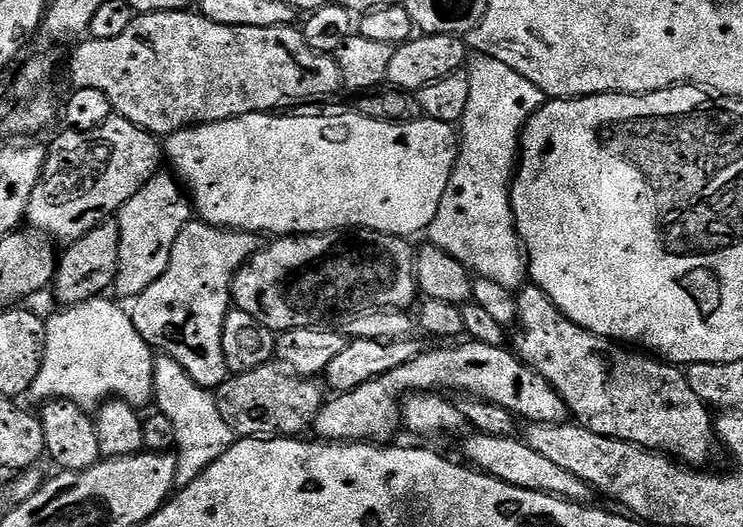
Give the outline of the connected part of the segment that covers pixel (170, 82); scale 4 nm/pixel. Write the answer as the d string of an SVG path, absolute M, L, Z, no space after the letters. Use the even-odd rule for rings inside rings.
M189 10L186 12L145 12L137 15L126 26L125 32L118 34L118 38L102 38L94 40L84 38L75 45L72 57L68 60L68 76L72 79L71 87L89 88L90 90L102 90L106 98L110 98L112 111L115 115L126 118L134 122L142 130L151 132L157 138L167 138L173 132L190 128L193 124L213 124L222 122L230 118L238 118L246 114L255 112L275 113L283 104L288 104L291 100L320 100L323 96L332 96L336 91L341 91L342 81L340 79L340 68L336 65L335 55L310 50L310 42L306 42L303 31L296 26L274 26L273 28L263 28L262 26L222 26L213 20L207 20L200 15L199 11Z

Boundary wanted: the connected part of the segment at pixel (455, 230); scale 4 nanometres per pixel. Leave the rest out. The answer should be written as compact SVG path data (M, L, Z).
M479 54L469 55L466 61L466 71L470 78L470 102L466 102L466 114L460 119L458 125L458 151L456 153L456 165L450 174L450 182L446 182L446 194L442 194L442 202L438 202L438 214L434 214L434 222L430 222L430 226L426 230L426 236L429 236L431 247L442 250L446 254L450 254L458 263L464 265L469 270L476 268L475 275L481 280L489 280L490 282L505 283L504 268L516 272L525 267L526 260L522 255L522 245L520 243L520 235L516 233L516 219L512 216L512 178L518 167L518 157L520 154L520 137L523 133L525 124L535 112L546 103L546 97L542 90L538 90L538 86L534 86L534 82L522 78L522 74L518 74L518 70L510 70L510 66L506 66L506 62L498 62L498 58L490 58Z

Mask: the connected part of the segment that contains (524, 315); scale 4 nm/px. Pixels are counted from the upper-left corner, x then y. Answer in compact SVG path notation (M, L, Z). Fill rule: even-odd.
M535 286L527 287L516 296L520 333L516 336L514 351L524 363L542 374L550 386L554 386L562 402L566 402L573 421L589 428L594 434L637 444L649 452L671 456L685 466L707 465L704 463L711 458L716 444L718 448L714 416L708 405L698 398L698 394L690 390L687 375L679 367L649 358L643 351L633 350L623 343L608 340L605 336L596 336L590 330L570 322L570 318L566 318L566 314L554 306L552 299L543 290Z

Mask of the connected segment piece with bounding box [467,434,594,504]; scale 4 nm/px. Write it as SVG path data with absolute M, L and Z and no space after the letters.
M472 434L468 440L467 463L510 486L518 486L522 490L534 490L547 496L557 496L560 500L570 500L574 504L588 504L591 496L594 496L593 488L582 482L582 478L574 478L574 474L562 470L562 466L550 462L550 458L538 454L538 450L534 450L527 442L516 436Z

